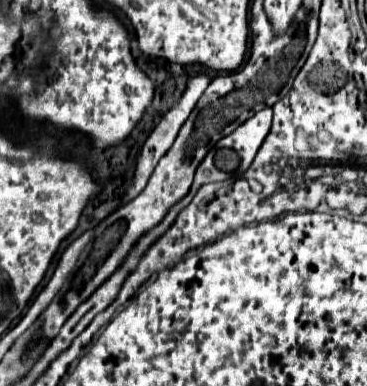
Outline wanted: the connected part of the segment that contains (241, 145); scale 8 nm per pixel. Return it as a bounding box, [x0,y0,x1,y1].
[222,108,272,170]

